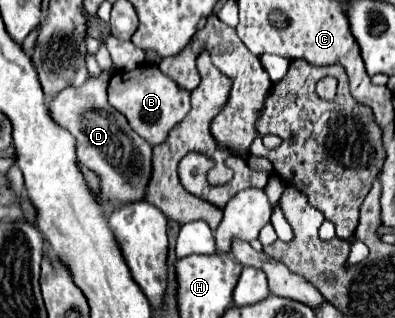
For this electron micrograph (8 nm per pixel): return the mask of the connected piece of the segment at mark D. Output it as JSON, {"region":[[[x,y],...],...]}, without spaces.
{"region":[[[102,72],[98,80],[88,78],[82,88],[66,88],[60,92],[60,96],[54,100],[54,120],[76,136],[78,160],[84,168],[92,170],[100,178],[102,200],[112,204],[112,208],[122,208],[126,204],[144,200],[152,174],[152,146],[130,128],[128,120],[116,112],[116,108],[108,104],[108,80],[110,76]]]}

